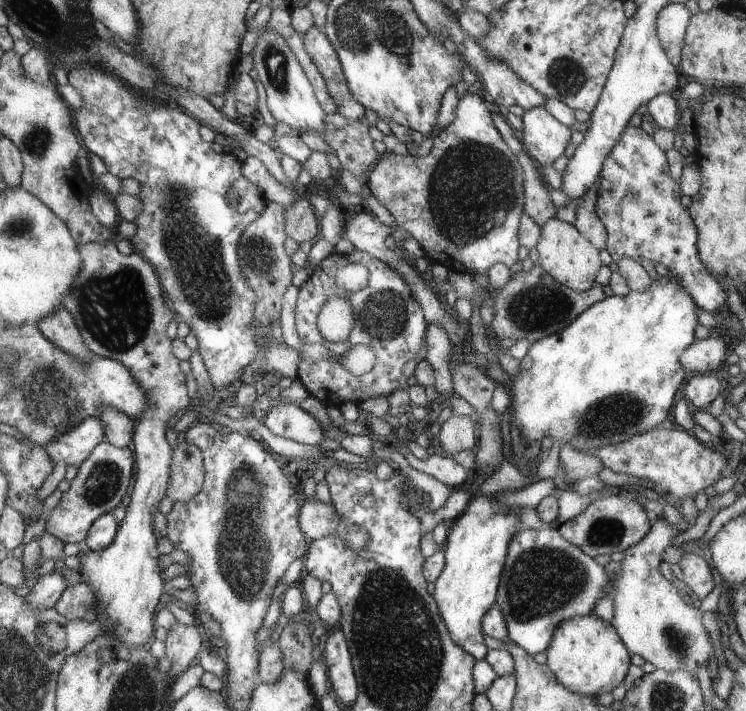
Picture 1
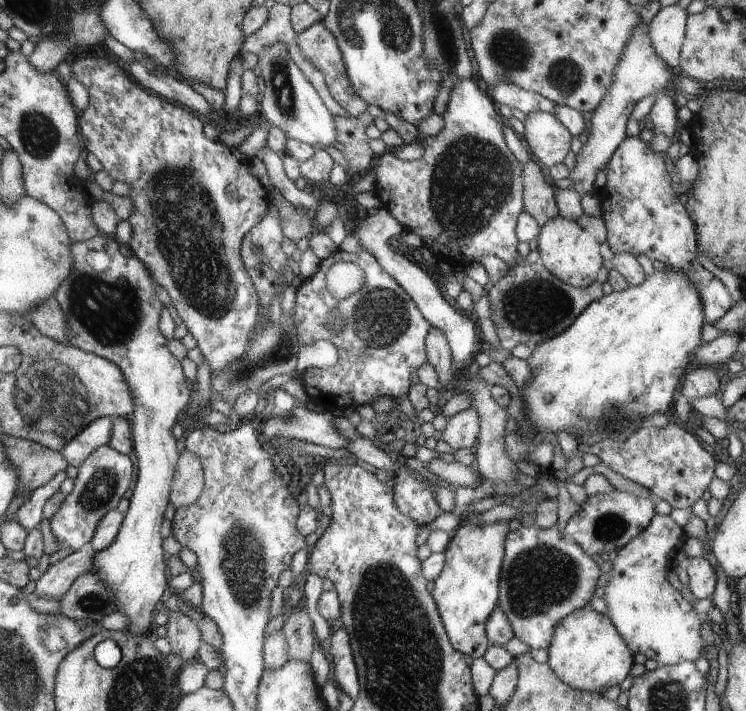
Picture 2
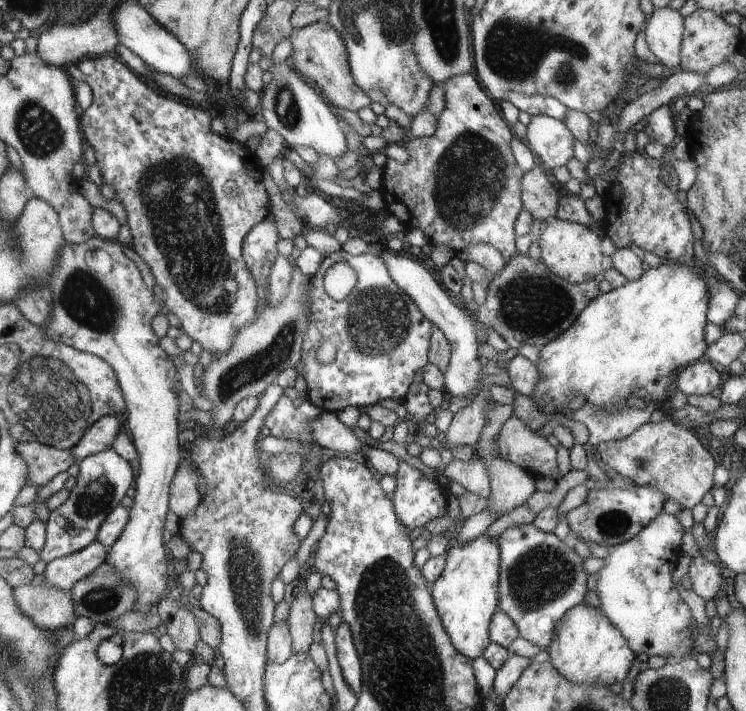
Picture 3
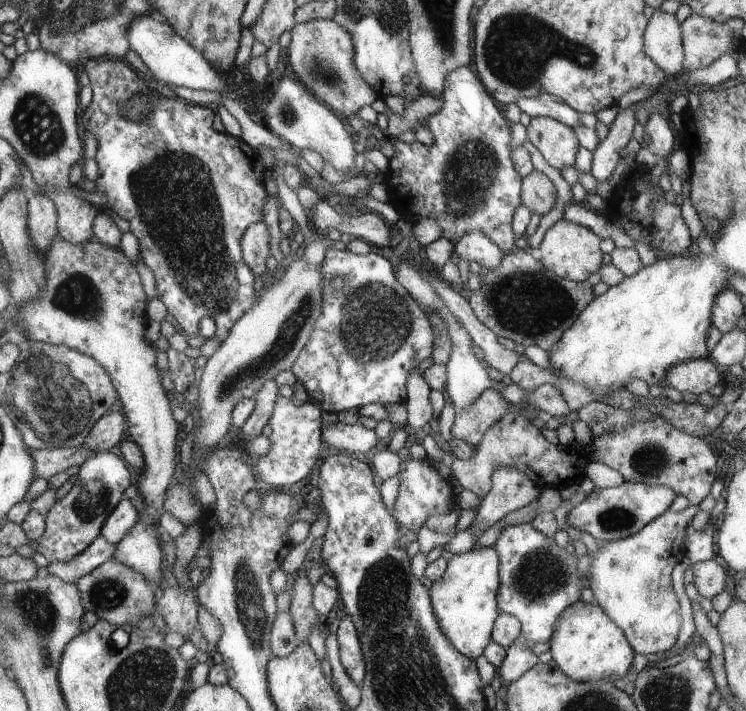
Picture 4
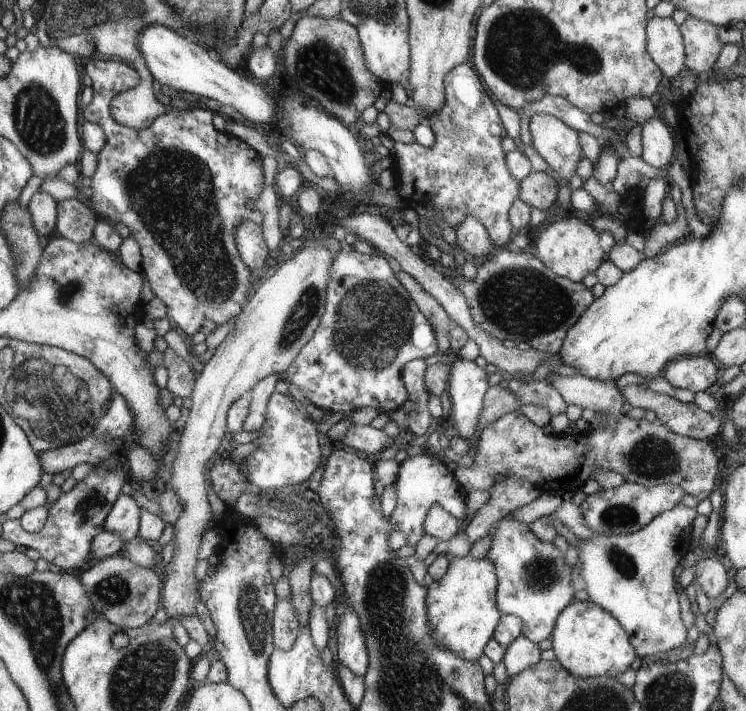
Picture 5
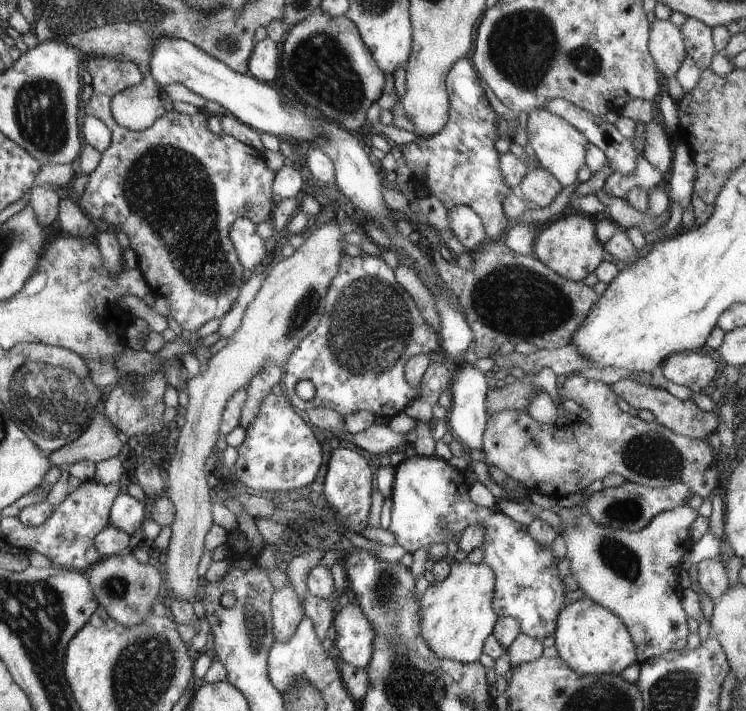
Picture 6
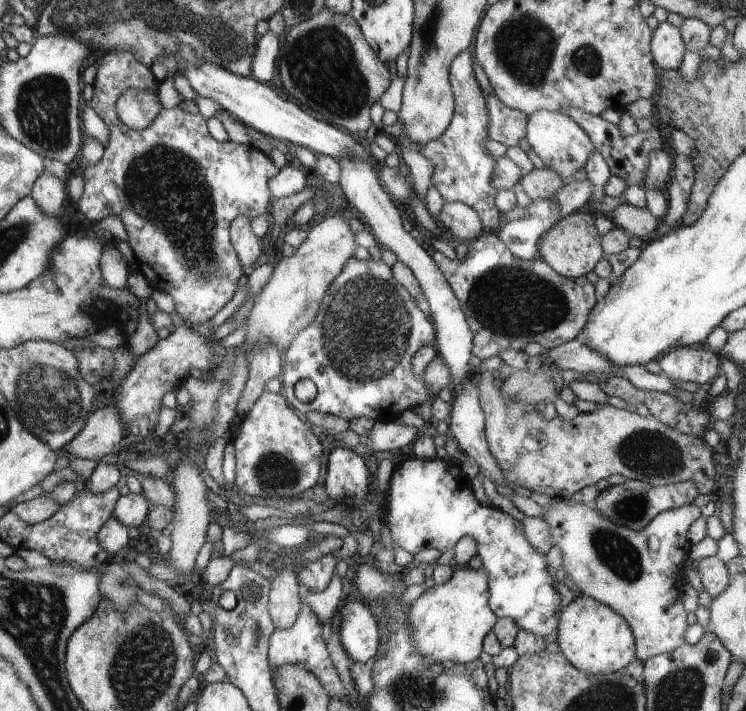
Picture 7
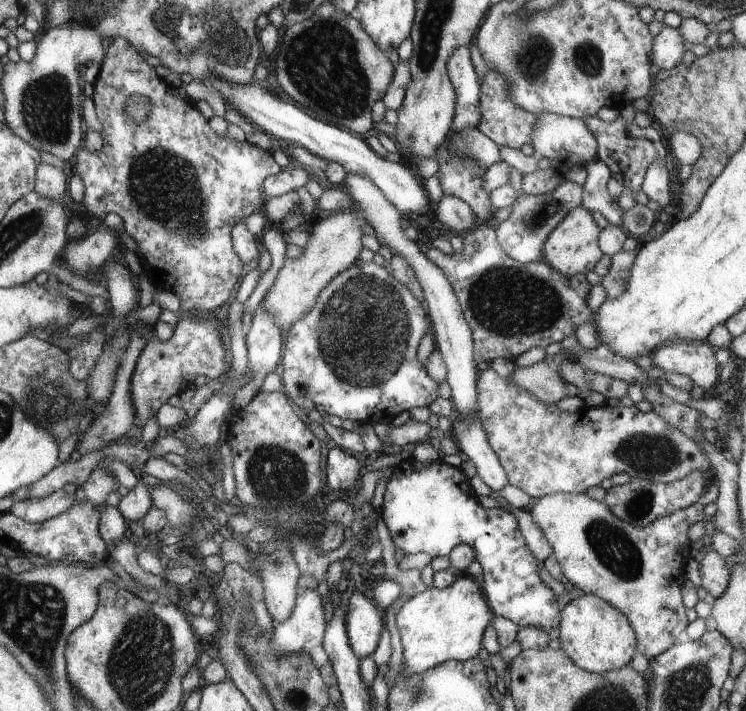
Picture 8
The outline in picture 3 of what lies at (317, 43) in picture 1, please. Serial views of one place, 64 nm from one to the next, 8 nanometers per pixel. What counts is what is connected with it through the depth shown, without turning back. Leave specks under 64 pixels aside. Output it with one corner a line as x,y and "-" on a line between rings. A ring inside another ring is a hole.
318,21
304,28
294,29
289,36
293,48
293,62
305,79
320,90
320,94
338,108
360,113
373,103
370,96
356,84
349,62
349,54
344,38
328,23

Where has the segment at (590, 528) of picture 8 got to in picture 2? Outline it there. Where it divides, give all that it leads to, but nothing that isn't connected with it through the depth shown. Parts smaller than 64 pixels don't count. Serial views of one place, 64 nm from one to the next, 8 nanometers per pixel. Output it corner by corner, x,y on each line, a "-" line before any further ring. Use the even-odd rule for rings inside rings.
655,515
652,517
651,524
638,537
634,537
624,548
617,551
618,556
612,561
614,567
608,573
604,590
601,590
601,597
608,606
607,616
623,635
632,652
654,660
660,667
677,665
682,661
694,662
705,655
704,638
700,633
703,616
694,611
689,598
682,598
682,592
678,592
678,589
666,580
666,572
670,568
670,560
666,554
674,548
680,548
682,538
684,538
684,530
672,520
670,515

